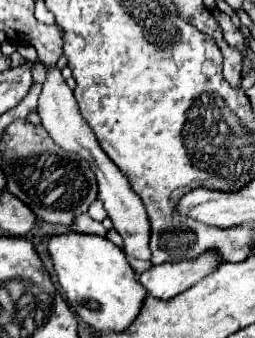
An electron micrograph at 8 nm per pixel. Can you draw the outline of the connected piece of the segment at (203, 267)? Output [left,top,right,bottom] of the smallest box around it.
[138,252,216,300]

